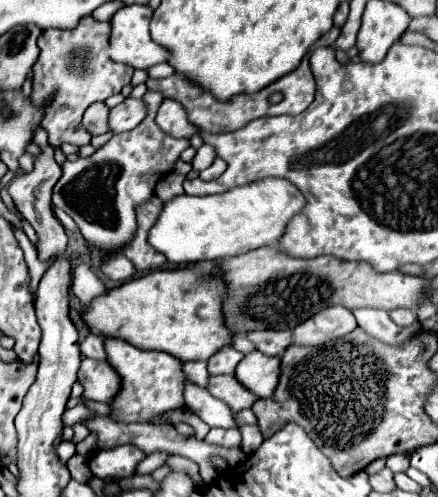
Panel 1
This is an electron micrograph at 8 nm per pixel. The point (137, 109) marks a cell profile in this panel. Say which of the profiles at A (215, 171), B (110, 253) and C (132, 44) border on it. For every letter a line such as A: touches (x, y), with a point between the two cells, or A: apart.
A: apart
B: touches (140, 121)
C: apart

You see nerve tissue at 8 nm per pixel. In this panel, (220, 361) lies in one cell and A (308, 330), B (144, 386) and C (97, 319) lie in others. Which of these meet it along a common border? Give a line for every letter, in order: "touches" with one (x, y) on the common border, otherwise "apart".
A: apart
B: apart
C: touches (216, 351)

